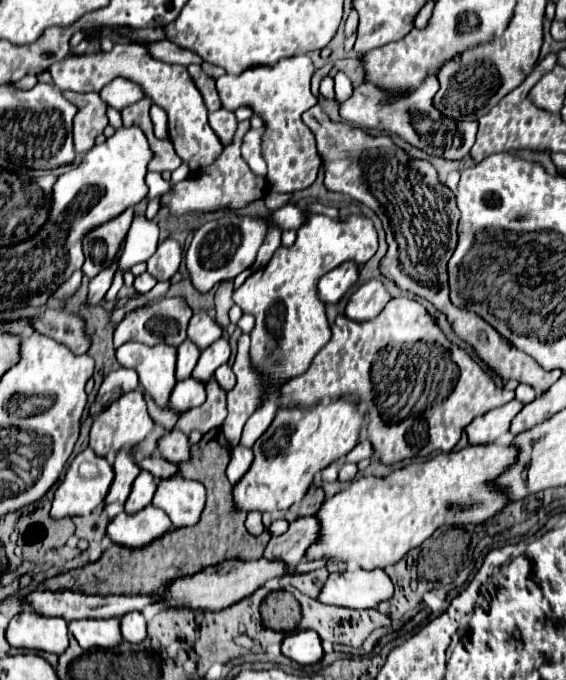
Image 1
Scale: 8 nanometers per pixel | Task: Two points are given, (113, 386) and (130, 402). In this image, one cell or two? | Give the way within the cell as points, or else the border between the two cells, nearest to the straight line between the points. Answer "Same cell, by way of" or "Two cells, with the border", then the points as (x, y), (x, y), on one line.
Two cells, with the border (94, 418), (124, 393), (140, 388)

